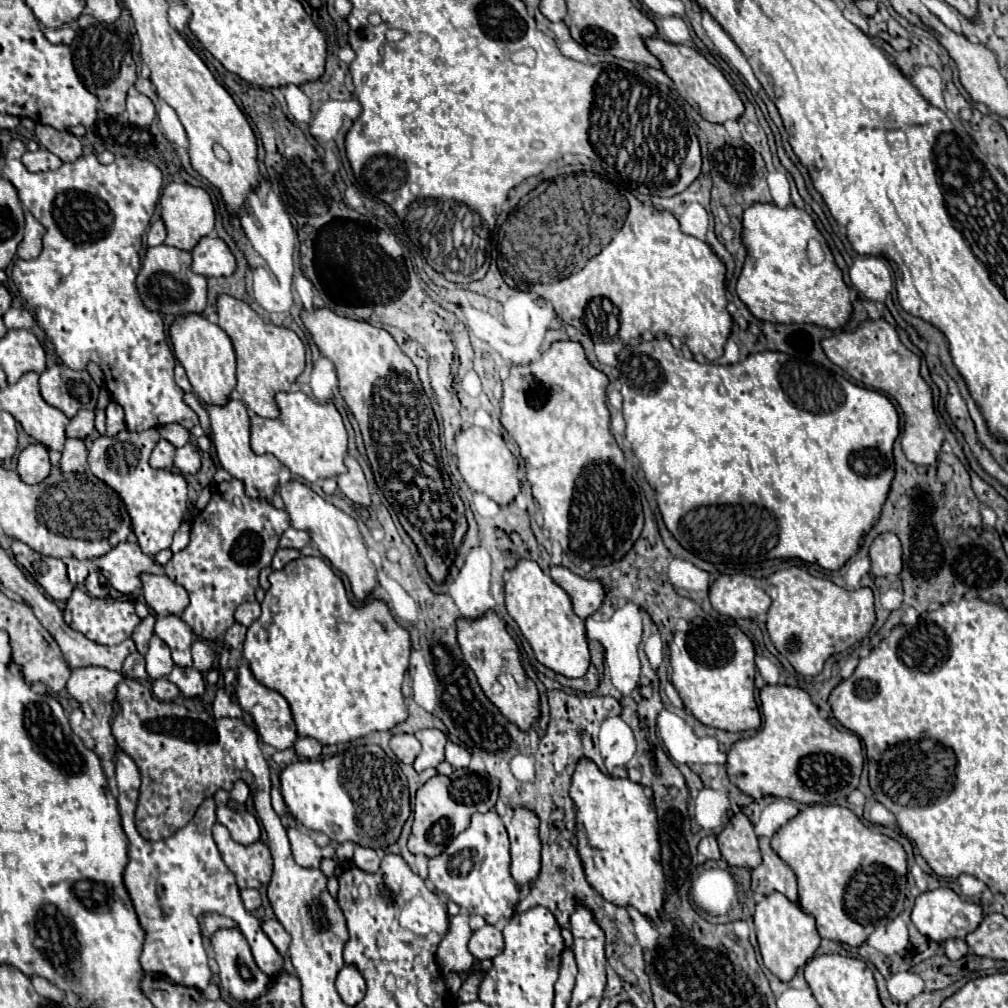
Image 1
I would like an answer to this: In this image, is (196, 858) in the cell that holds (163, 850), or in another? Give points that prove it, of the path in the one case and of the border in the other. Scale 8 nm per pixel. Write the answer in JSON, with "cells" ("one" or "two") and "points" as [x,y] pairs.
{"cells":"one","points":[[179,857]]}

